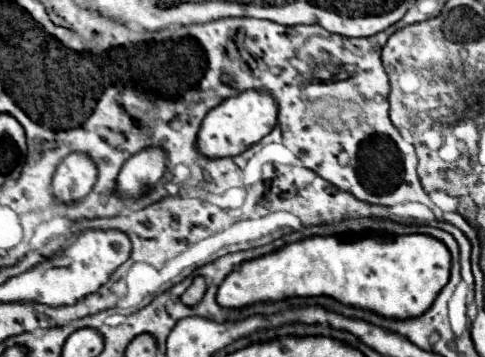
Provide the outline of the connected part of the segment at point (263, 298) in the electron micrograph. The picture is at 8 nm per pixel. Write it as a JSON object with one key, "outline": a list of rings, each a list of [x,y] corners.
{"outline":[[[385,235],[382,241],[378,237],[366,239],[342,239],[342,237],[310,237],[300,243],[286,245],[270,255],[242,263],[238,271],[232,271],[222,285],[218,287],[216,301],[224,309],[240,309],[254,303],[284,301],[290,297],[332,297],[346,307],[368,309],[380,317],[388,319],[412,319],[420,317],[430,309],[440,289],[448,283],[450,277],[450,253],[448,249],[428,237],[428,235]]]}

